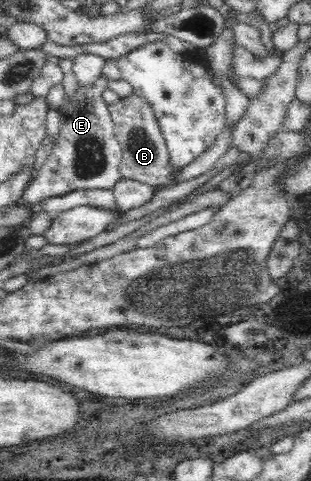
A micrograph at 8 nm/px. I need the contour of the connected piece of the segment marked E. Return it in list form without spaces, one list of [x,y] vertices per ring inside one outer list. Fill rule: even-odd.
[[[105,74],[94,82],[94,85],[80,85],[77,93],[64,105],[58,108],[60,114],[60,133],[55,146],[44,166],[17,200],[18,204],[33,204],[47,196],[67,194],[67,191],[86,189],[113,189],[122,178],[120,161],[122,149],[116,137],[109,105],[103,101]]]

